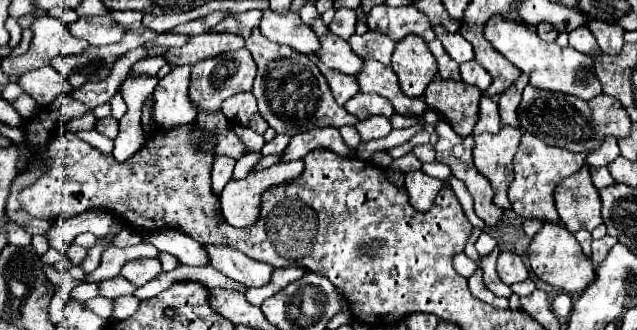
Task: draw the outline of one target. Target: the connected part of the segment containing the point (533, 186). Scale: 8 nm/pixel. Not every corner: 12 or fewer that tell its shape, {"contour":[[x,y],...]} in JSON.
{"contour":[[521,136],[509,186],[521,218],[559,222],[553,190],[587,152]]}

